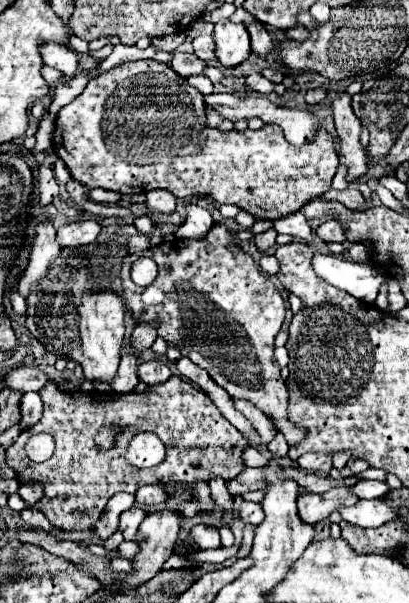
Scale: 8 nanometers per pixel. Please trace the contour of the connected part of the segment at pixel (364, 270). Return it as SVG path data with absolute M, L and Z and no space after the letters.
M317 254L313 258L313 268L319 278L345 290L365 304L375 302L379 286L385 282L385 272L379 266L373 266L373 262L353 262L351 266L349 260Z

